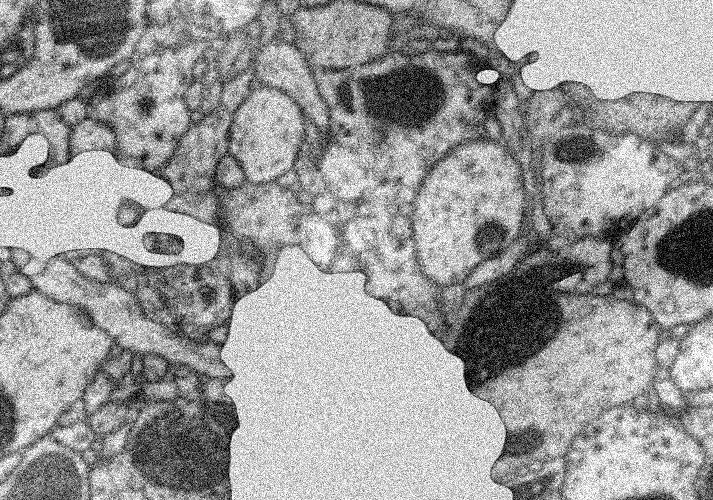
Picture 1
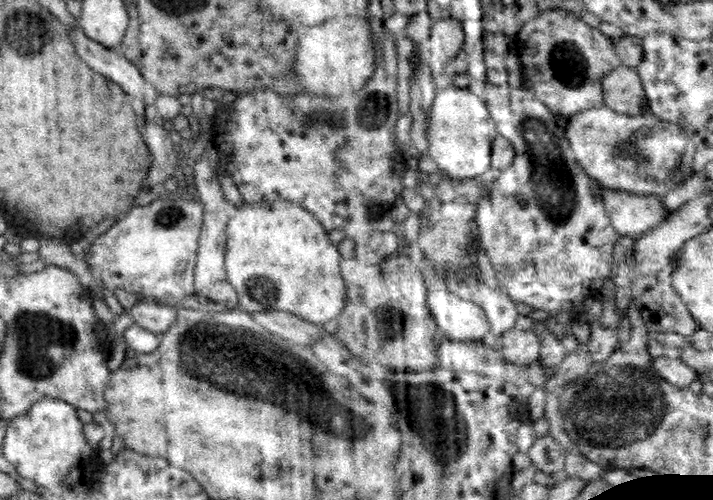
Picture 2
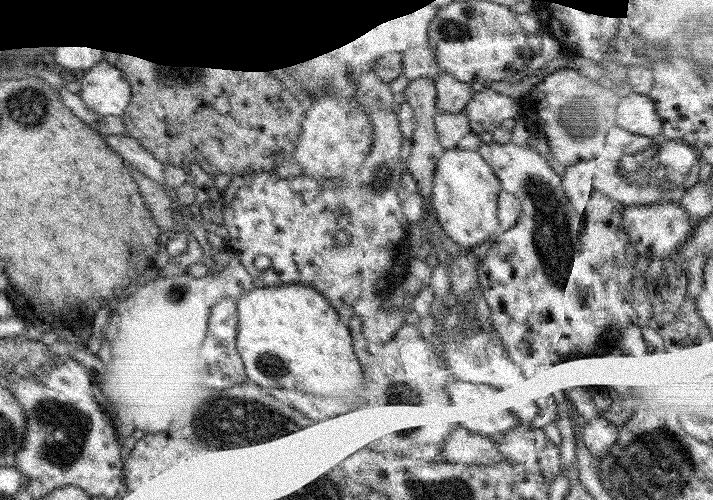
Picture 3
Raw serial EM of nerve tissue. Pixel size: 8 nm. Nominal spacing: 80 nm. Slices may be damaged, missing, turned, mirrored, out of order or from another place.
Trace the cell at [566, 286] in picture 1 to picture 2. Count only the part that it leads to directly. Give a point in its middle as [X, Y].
[151, 317]

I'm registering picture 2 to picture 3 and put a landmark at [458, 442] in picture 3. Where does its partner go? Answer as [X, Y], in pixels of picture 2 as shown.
[440, 350]

